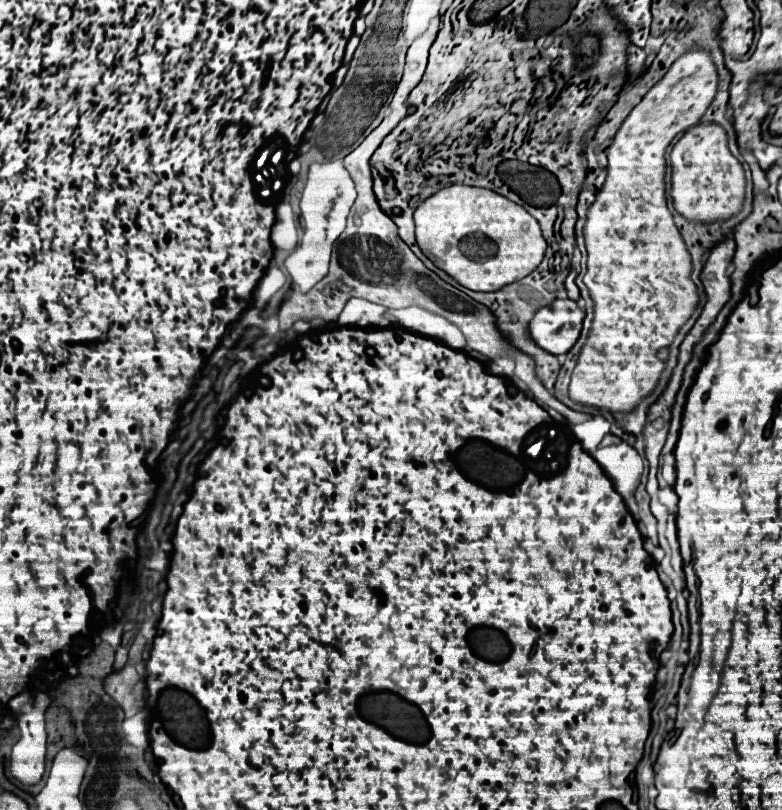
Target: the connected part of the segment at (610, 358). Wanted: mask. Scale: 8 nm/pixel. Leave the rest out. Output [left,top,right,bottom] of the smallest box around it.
[569,52,717,414]

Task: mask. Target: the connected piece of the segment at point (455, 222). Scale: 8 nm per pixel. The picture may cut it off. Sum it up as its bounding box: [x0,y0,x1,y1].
[415,186,547,292]

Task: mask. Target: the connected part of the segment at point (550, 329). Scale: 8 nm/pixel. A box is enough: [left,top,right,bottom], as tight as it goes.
[529,298,585,356]

